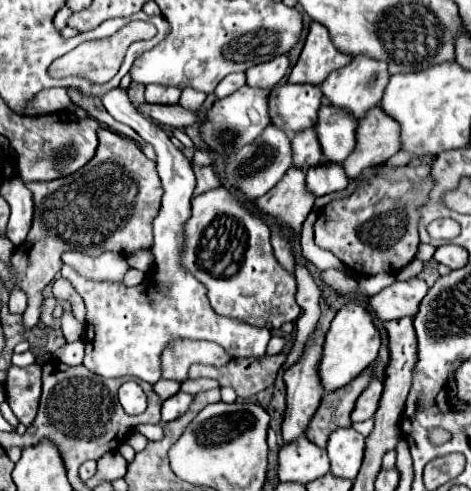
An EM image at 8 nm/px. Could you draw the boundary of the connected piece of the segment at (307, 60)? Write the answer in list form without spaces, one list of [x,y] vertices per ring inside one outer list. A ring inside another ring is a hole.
[[[310,22],[302,54],[296,66],[292,68],[288,80],[294,84],[302,84],[302,82],[320,84],[326,80],[326,76],[332,70],[342,68],[350,60],[352,60],[350,54],[344,54],[334,48],[326,26],[322,26],[320,22]]]

